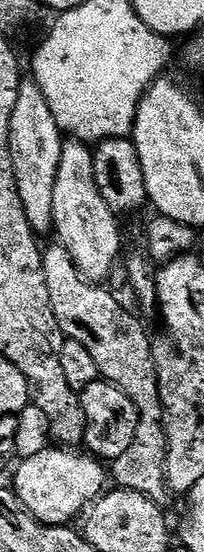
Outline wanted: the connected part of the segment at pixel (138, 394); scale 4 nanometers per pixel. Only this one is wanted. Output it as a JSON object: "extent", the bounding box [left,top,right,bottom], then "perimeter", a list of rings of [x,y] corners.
{"extent":[43,243,167,502],"perimeter":[[[53,243],[50,249],[46,248],[43,253],[43,264],[45,266],[45,282],[49,288],[49,302],[53,305],[53,313],[57,322],[61,325],[64,336],[74,337],[81,345],[89,348],[93,361],[104,380],[117,385],[130,402],[139,410],[137,422],[137,434],[133,440],[133,446],[121,457],[112,462],[111,477],[117,480],[116,484],[123,489],[130,489],[136,493],[142,493],[150,502],[164,502],[167,494],[167,482],[165,476],[166,435],[163,423],[163,409],[161,407],[157,391],[157,379],[155,363],[152,362],[152,340],[150,334],[145,334],[145,329],[108,293],[101,289],[100,284],[90,283],[82,277],[75,267],[71,255],[59,243]]]}

